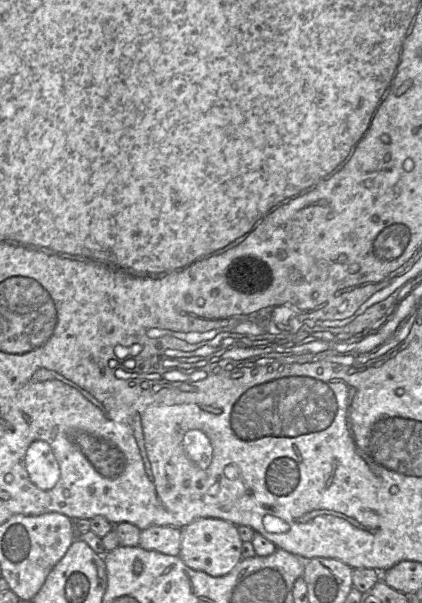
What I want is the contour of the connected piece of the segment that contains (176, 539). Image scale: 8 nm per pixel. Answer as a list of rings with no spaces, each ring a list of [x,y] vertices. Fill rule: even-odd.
[[[150,526],[141,530],[139,546],[160,553],[179,556],[182,528],[173,526]]]

